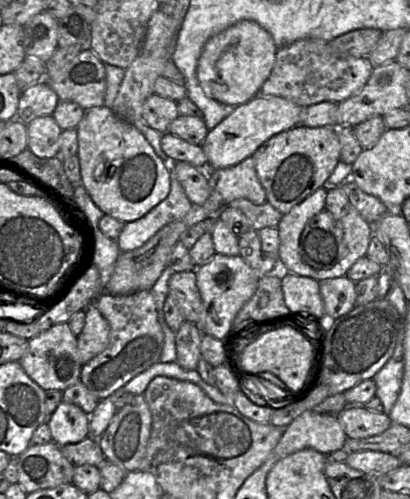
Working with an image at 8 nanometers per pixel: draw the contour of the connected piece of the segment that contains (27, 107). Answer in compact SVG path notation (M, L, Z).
M45 77L21 91L16 119L25 124L37 117L52 115L60 99Z

